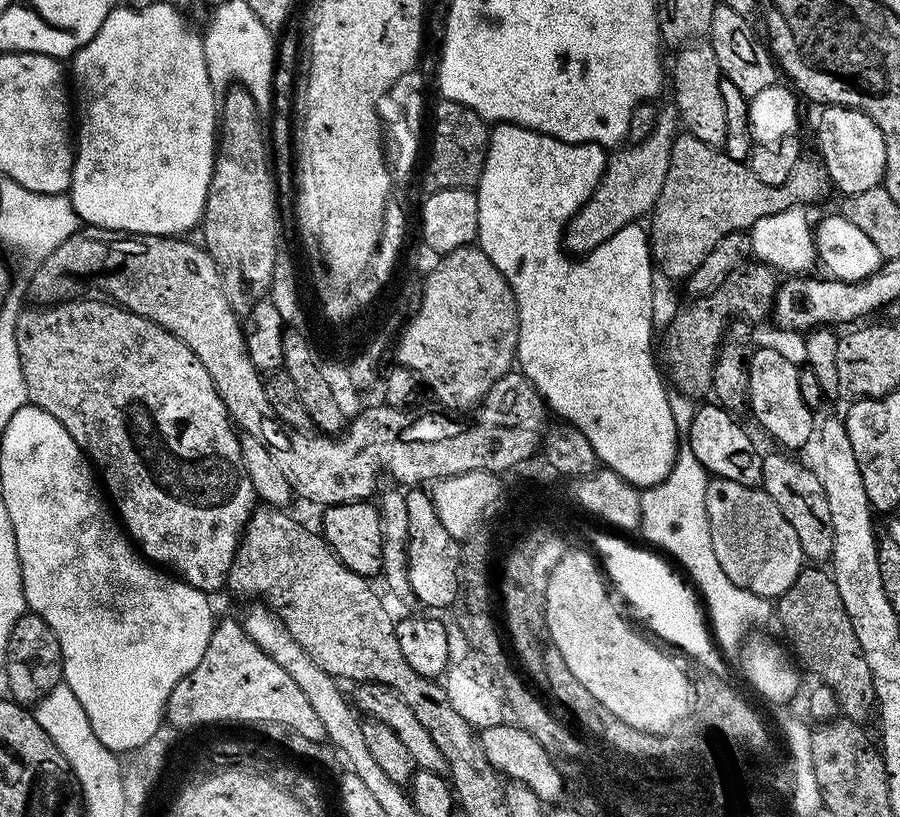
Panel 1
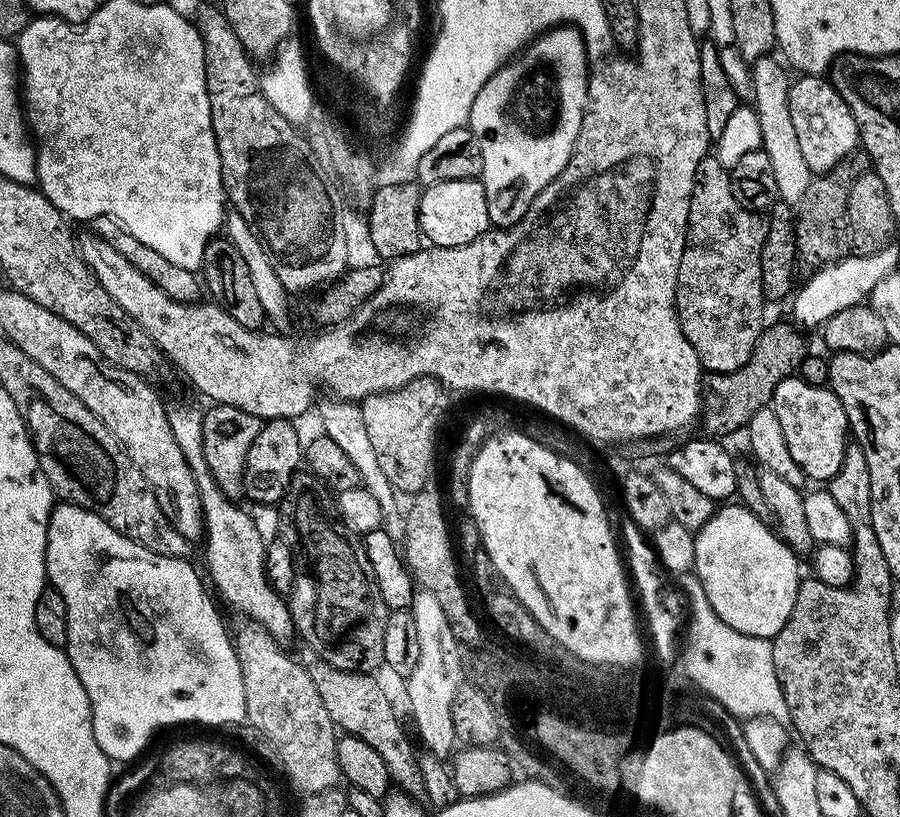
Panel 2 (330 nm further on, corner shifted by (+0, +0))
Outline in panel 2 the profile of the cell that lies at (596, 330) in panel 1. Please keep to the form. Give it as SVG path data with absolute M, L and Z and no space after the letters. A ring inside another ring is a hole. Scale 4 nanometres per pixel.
M571 26L549 28L537 36L523 52L512 57L507 64L478 90L474 106L468 115L467 127L478 138L482 146L482 174L480 180L486 190L486 202L490 210L492 224L497 229L514 226L528 213L528 207L538 198L538 194L554 178L572 157L574 142L584 117L584 103L588 100L588 51L582 34Z

